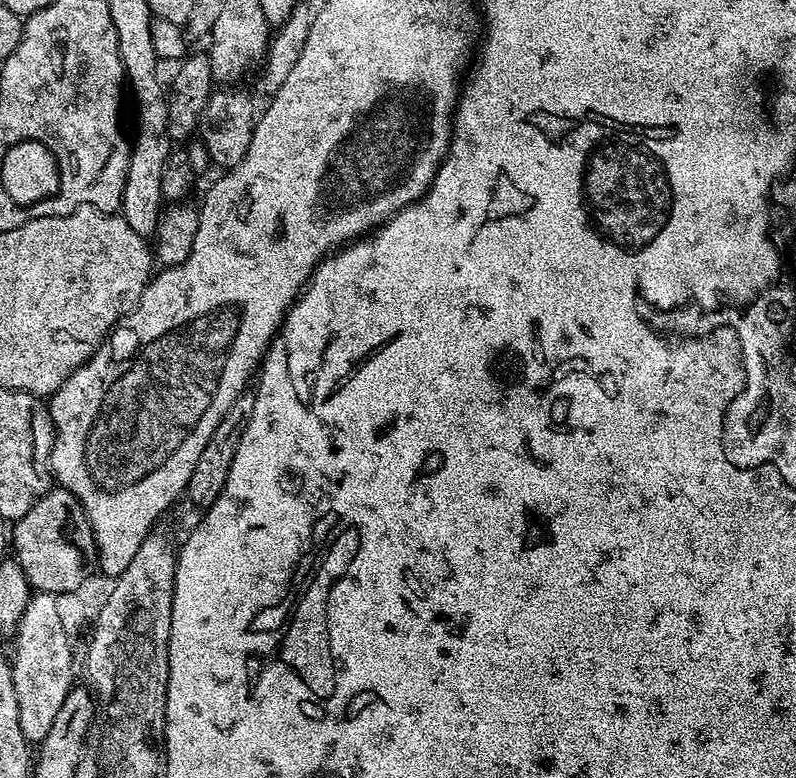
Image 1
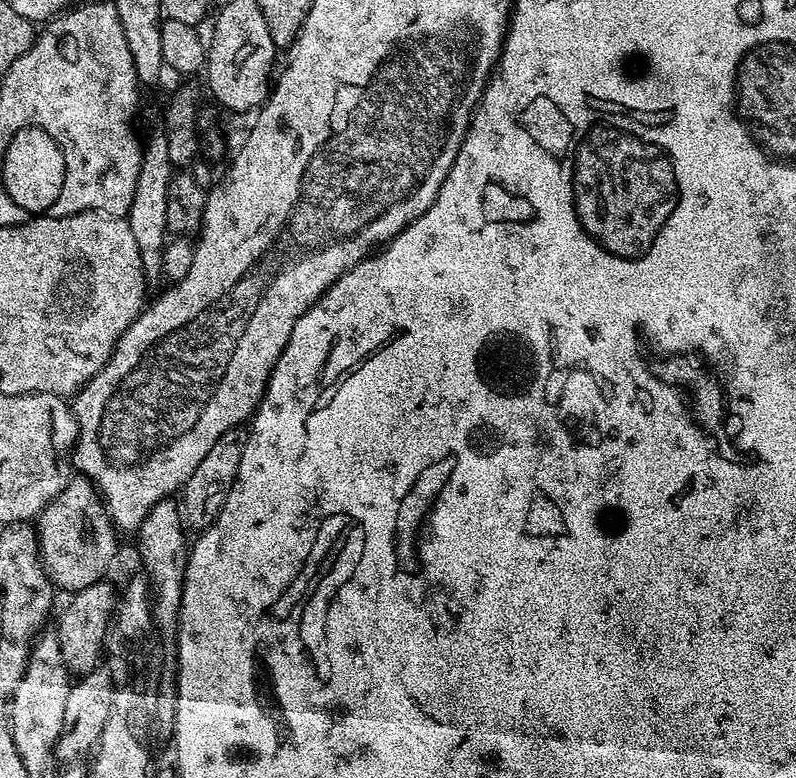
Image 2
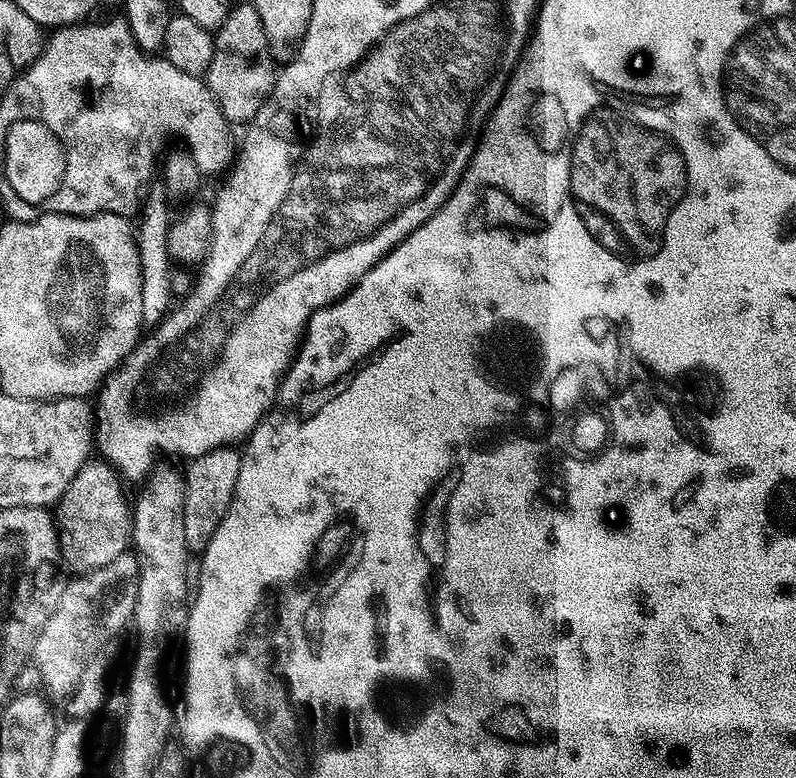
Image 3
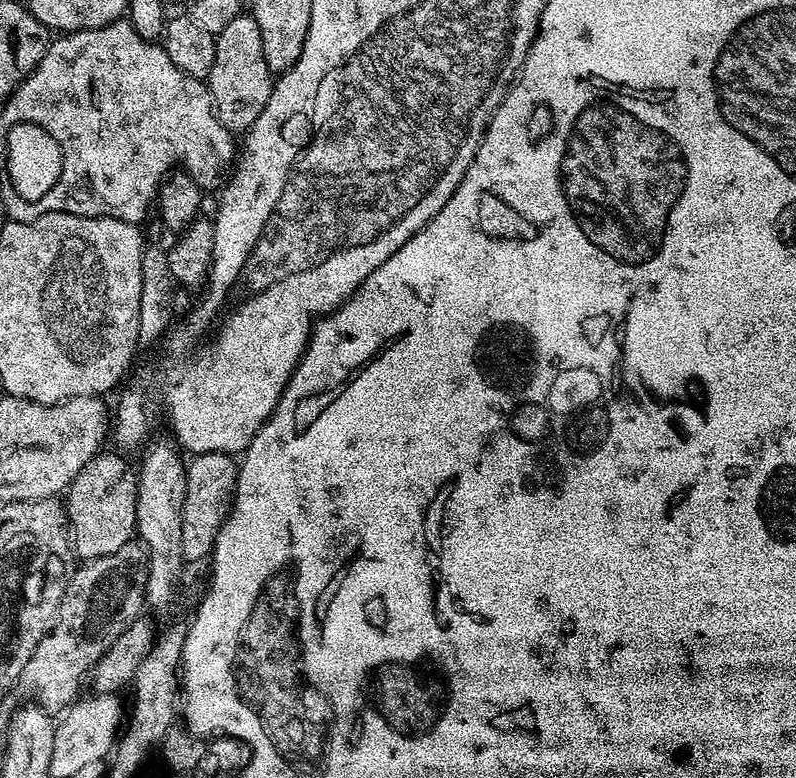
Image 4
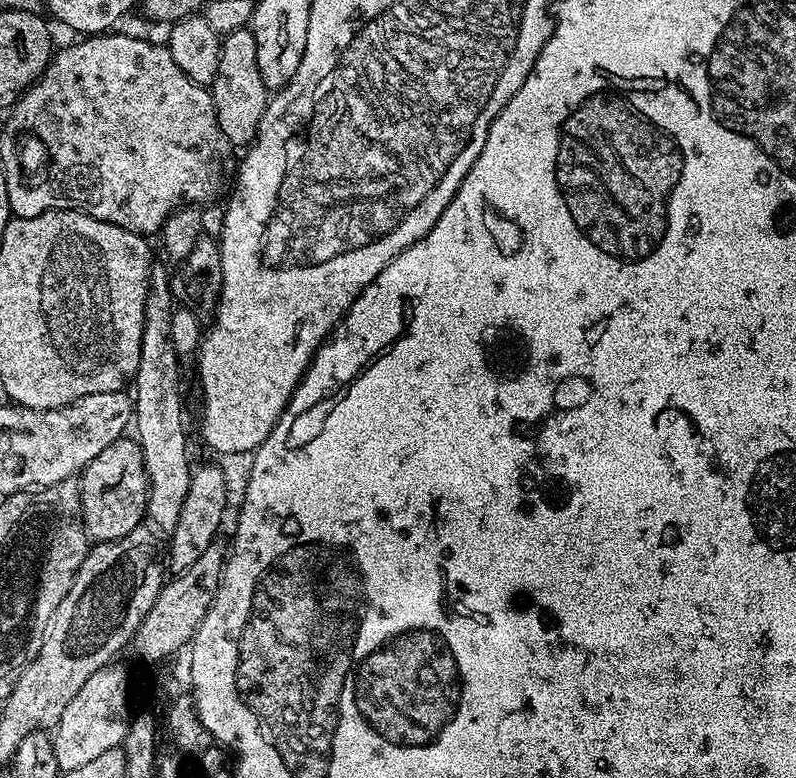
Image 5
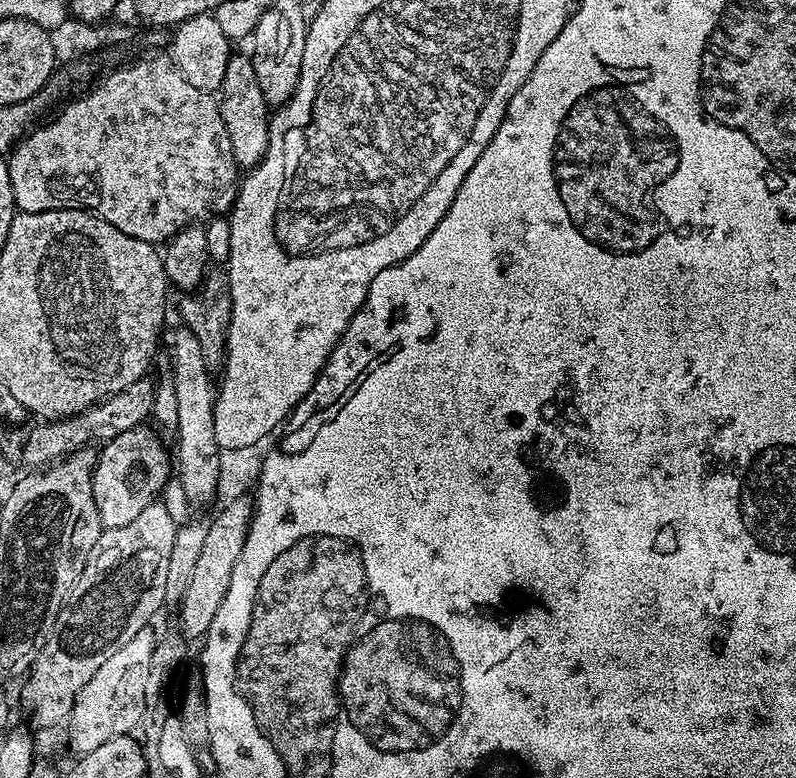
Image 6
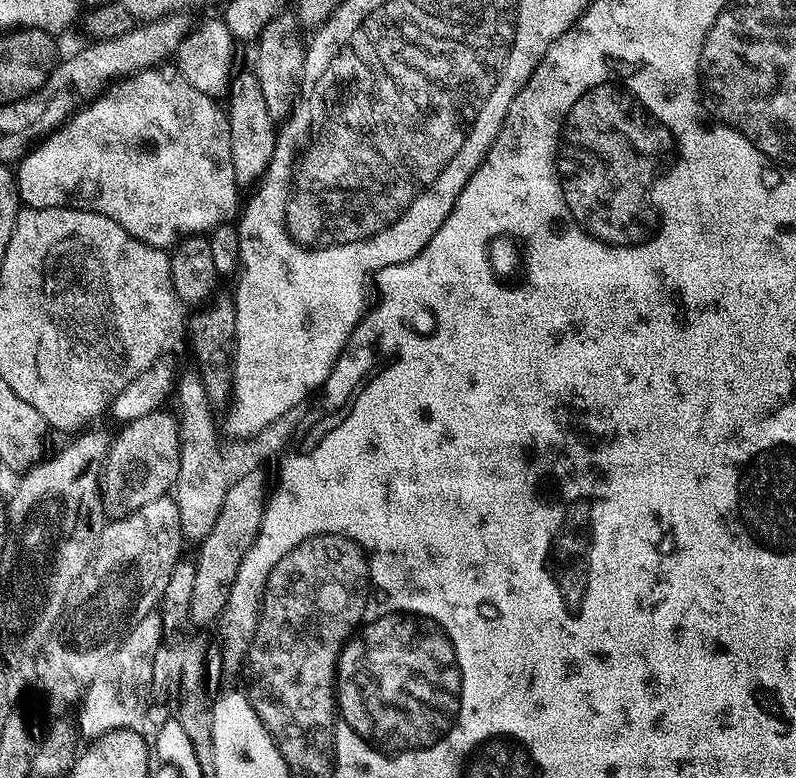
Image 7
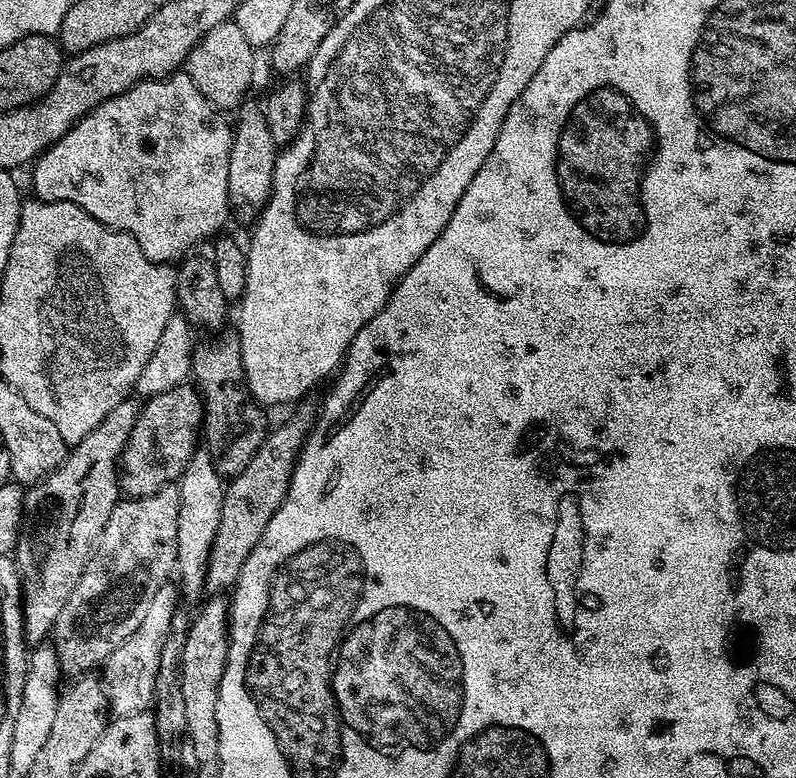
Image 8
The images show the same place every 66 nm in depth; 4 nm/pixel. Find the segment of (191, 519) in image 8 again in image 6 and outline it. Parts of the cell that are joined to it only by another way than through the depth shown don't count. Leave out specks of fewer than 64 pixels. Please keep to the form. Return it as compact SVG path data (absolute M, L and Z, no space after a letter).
M183 326L177 327L170 344L170 379L175 386L175 398L178 407L178 422L174 429L177 454L174 454L176 479L180 482L183 494L194 504L208 501L220 486L218 478L219 452L217 438L214 437L215 387L210 380L210 369L202 354L202 346L197 336Z

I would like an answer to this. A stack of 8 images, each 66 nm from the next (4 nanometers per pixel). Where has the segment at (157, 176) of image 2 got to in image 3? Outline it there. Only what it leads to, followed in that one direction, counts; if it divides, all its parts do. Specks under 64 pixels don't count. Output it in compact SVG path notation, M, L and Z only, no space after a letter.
M156 182L156 185L154 184L147 189L138 209L140 221L135 221L134 224L136 245L138 246L138 266L142 266L142 318L145 325L148 326L158 324L174 304L174 299L172 300L172 267L174 267L174 261L169 256L166 246L173 213L168 212L170 196L163 183Z

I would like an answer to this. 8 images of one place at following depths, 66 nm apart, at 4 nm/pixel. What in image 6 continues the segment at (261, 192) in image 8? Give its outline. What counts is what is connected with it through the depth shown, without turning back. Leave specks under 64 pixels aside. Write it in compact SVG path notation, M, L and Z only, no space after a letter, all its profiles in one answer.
M229 55L226 62L226 78L222 78L222 86L218 93L218 103L222 122L226 122L226 134L230 134L230 150L236 159L237 169L255 168L266 154L270 106L266 98L262 98L262 86L258 86L258 74L254 74L251 55Z

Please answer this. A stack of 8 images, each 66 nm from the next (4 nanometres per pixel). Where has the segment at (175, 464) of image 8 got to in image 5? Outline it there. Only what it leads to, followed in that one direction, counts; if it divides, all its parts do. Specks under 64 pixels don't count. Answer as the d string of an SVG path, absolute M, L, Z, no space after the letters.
M121 438L106 446L79 473L78 483L80 516L93 541L117 540L141 527L148 511L148 471L144 469L144 454L135 439Z

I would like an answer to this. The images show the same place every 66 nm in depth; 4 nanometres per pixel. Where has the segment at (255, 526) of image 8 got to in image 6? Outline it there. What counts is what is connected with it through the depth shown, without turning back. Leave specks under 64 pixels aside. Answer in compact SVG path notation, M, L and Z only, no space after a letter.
M236 496L213 520L207 521L208 533L202 550L198 553L198 563L190 577L190 586L186 586L186 594L178 605L178 628L189 641L199 641L207 636L210 622L214 622L218 609L226 598L226 590L230 590L230 574L234 574L234 566L238 566L238 554L242 554L242 546L246 546L253 511L254 504L249 497L247 500L244 496Z

